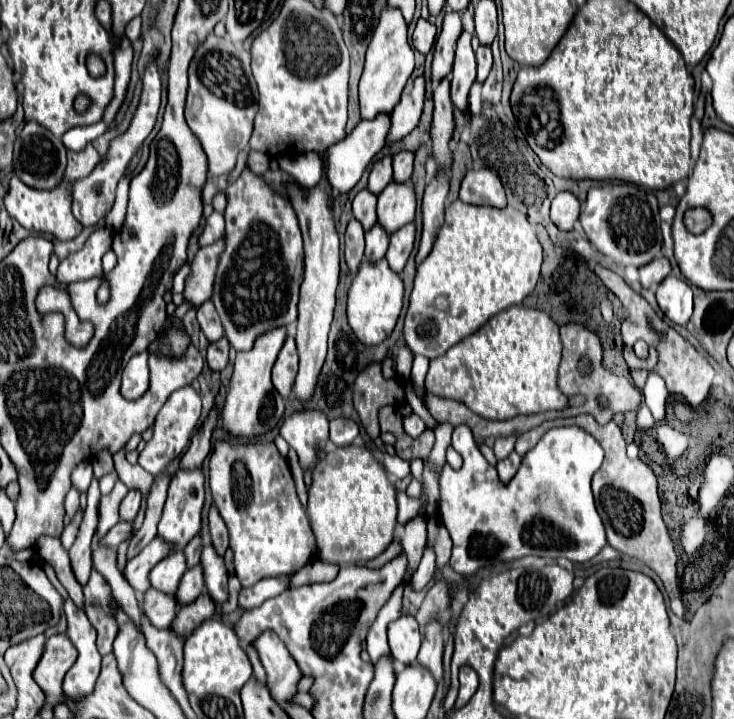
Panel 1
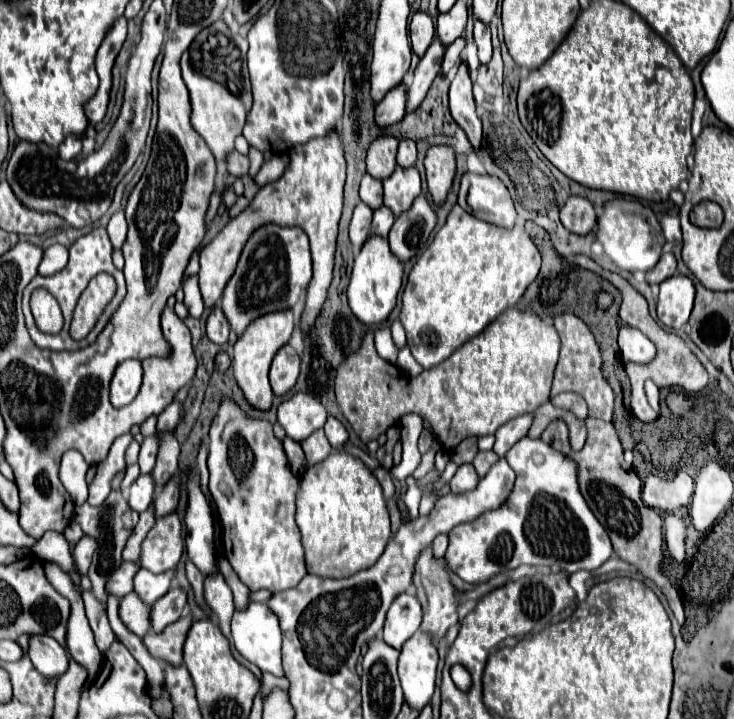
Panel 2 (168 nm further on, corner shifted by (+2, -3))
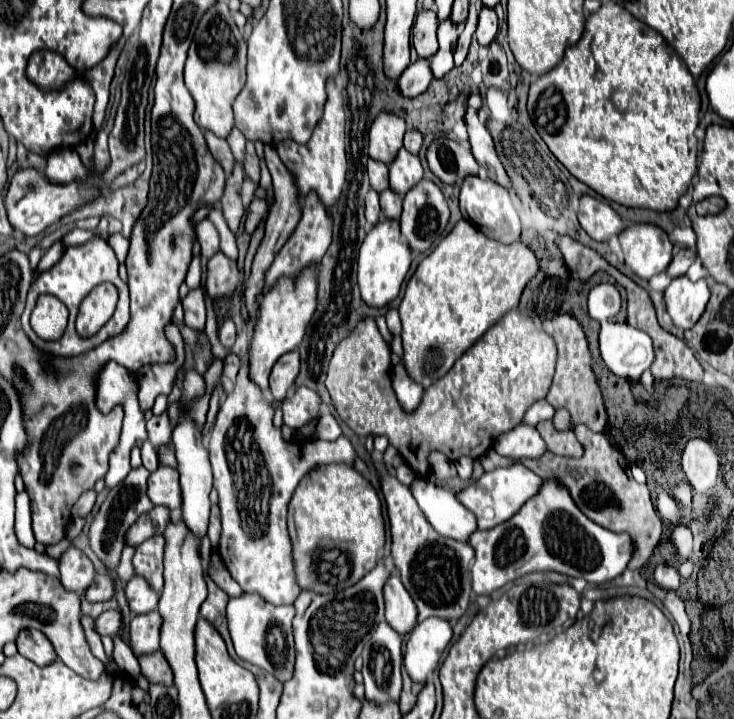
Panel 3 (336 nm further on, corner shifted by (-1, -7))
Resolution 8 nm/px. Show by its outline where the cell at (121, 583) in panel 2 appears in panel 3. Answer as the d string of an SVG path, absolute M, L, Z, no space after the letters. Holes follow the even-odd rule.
M107 574L107 576L95 576L93 584L85 590L85 600L89 602L103 602L103 600L109 600L113 596L113 578Z

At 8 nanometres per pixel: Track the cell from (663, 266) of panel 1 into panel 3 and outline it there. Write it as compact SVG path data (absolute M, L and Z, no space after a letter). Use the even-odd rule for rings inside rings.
M681 248L681 250L673 256L673 262L669 264L667 274L669 274L671 278L683 276L683 274L687 272L687 268L693 264L693 260L695 260L695 258L697 258L695 250L691 250L691 248Z

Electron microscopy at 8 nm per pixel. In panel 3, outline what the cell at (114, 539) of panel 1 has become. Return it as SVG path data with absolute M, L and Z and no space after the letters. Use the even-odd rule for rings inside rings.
M69 546L59 558L59 582L63 584L63 588L81 594L93 582L93 578L95 568L91 560L75 546Z

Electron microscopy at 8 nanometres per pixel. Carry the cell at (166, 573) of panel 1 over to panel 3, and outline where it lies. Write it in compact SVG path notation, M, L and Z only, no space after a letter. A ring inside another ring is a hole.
M133 576L127 586L125 586L125 598L127 604L131 608L131 612L135 614L147 614L149 610L153 610L157 606L157 592L153 592L149 588L149 584L145 584L145 580L141 580L141 576Z

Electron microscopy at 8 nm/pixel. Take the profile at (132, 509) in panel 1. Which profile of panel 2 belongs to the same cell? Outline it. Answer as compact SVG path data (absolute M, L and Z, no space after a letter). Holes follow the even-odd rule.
M140 474L138 480L132 484L130 488L130 498L128 498L128 506L134 512L144 512L148 508L148 504L154 498L154 482L150 474Z

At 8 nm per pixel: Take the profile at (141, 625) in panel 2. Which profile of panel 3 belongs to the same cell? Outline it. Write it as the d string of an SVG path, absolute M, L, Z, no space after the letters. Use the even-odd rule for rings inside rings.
M109 610L95 618L95 632L99 636L113 636L119 630L119 624L121 624L121 614L115 610Z

